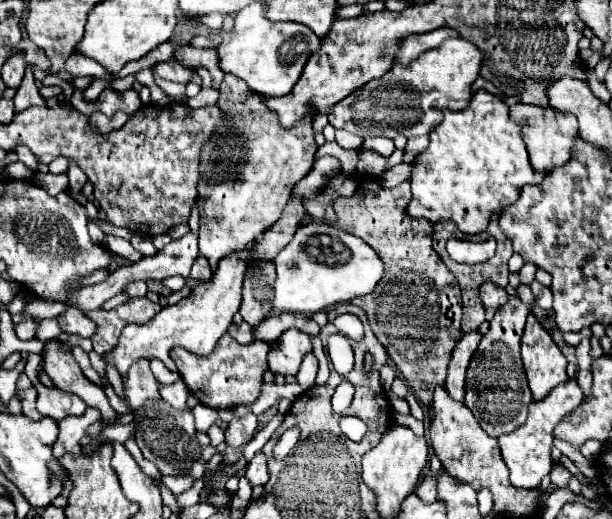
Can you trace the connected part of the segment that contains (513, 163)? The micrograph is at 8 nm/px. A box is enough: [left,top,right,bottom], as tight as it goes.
[406,91,544,233]

